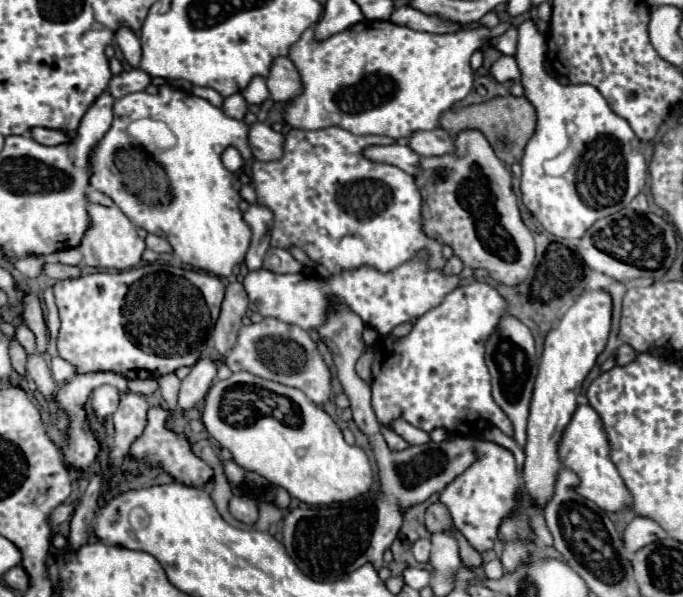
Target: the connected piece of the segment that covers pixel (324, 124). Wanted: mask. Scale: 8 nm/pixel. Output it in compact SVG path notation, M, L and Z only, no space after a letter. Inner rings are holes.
M361 21L325 41L315 41L313 39L313 33L315 29L309 27L303 31L301 39L289 49L289 59L295 63L299 75L301 75L301 85L303 85L303 91L283 109L283 119L287 125L291 125L293 129L305 129L305 131L315 131L315 129L327 129L327 127L341 127L341 129L347 129L355 135L387 135L387 137L393 137L393 139L399 139L399 137L409 137L413 131L425 131L425 129L435 129L439 127L439 115L443 111L447 111L453 103L465 99L473 87L473 69L469 65L469 57L473 55L475 49L483 47L487 41L491 41L493 37L499 37L503 35L507 29L511 27L511 23L507 21L501 21L497 27L479 27L479 29L473 29L473 31L455 31L455 33L425 33L425 31L415 31L415 29L409 29L409 27L403 27L403 25L395 25L391 21Z

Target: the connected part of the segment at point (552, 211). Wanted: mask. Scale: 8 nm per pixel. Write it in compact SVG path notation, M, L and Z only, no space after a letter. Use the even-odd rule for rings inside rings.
M533 19L523 21L517 31L519 43L515 59L521 71L521 85L527 101L537 111L537 129L521 157L521 201L549 233L563 239L581 239L597 219L623 209L621 201L625 193L631 193L633 199L643 189L647 161L641 151L641 141L631 125L609 109L593 85L561 85L555 77L547 75L543 69L547 41ZM565 123L575 125L577 131L569 139L575 157L563 141L563 137L569 137Z

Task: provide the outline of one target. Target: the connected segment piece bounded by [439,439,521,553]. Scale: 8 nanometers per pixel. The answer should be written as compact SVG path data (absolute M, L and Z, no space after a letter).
M475 439L475 453L475 463L445 487L445 491L439 495L439 501L449 509L455 527L465 535L465 539L469 539L469 543L483 553L493 549L495 541L499 539L499 525L519 507L521 489L515 457L509 449L497 443Z

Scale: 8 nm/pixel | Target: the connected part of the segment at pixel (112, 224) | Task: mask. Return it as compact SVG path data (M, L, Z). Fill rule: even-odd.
M89 203L87 213L91 219L91 225L79 243L79 251L83 255L85 265L97 267L97 269L123 271L123 269L131 269L131 267L141 263L141 255L145 251L145 241L139 237L137 227L123 215L123 211L119 207L115 207L115 205L103 207L103 205Z

